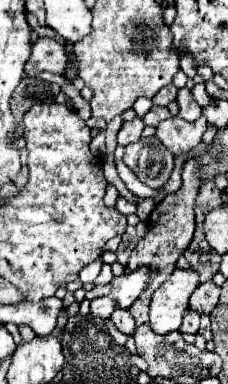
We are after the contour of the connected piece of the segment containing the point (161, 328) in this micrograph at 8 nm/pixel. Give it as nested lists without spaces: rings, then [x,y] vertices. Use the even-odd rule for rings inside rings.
[[[174,270],[170,278],[154,292],[150,304],[150,326],[156,334],[178,330],[188,310],[188,300],[200,284],[194,270]]]

